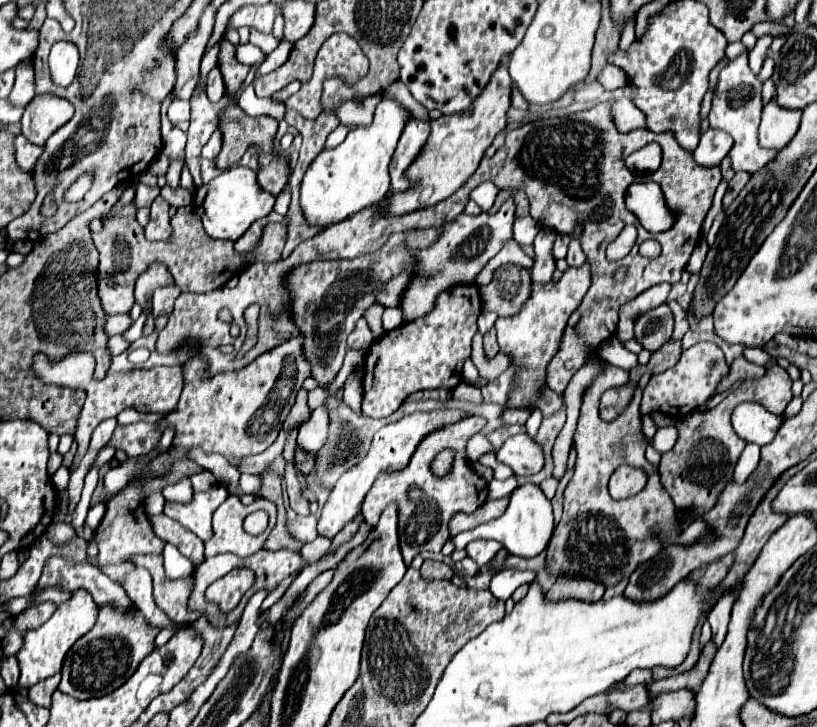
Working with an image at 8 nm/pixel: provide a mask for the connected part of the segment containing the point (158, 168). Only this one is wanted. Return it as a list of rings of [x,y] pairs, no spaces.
[[[160,152],[148,167],[148,170],[156,177],[165,175],[169,166],[169,159]]]

